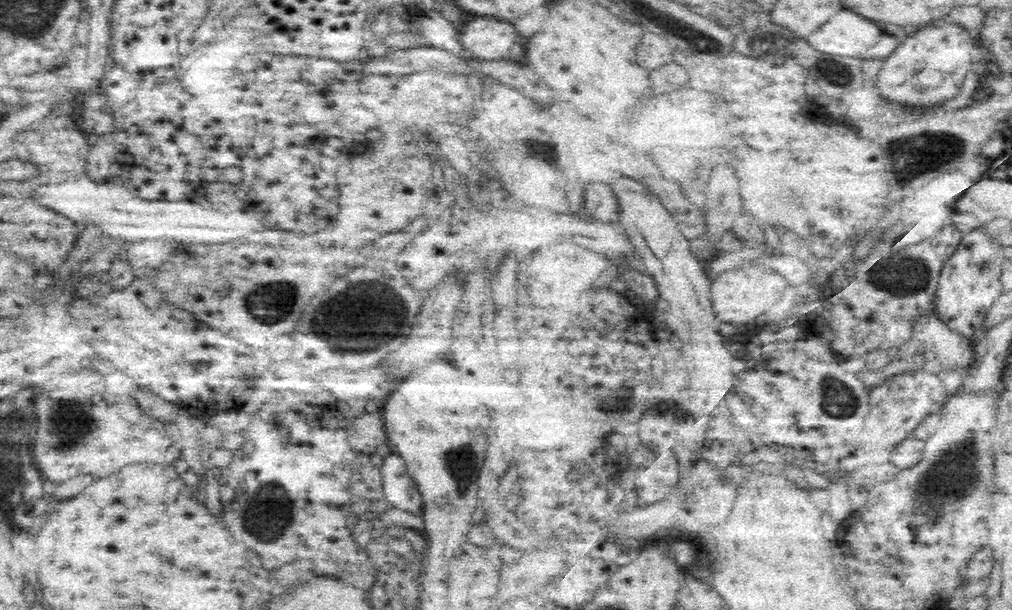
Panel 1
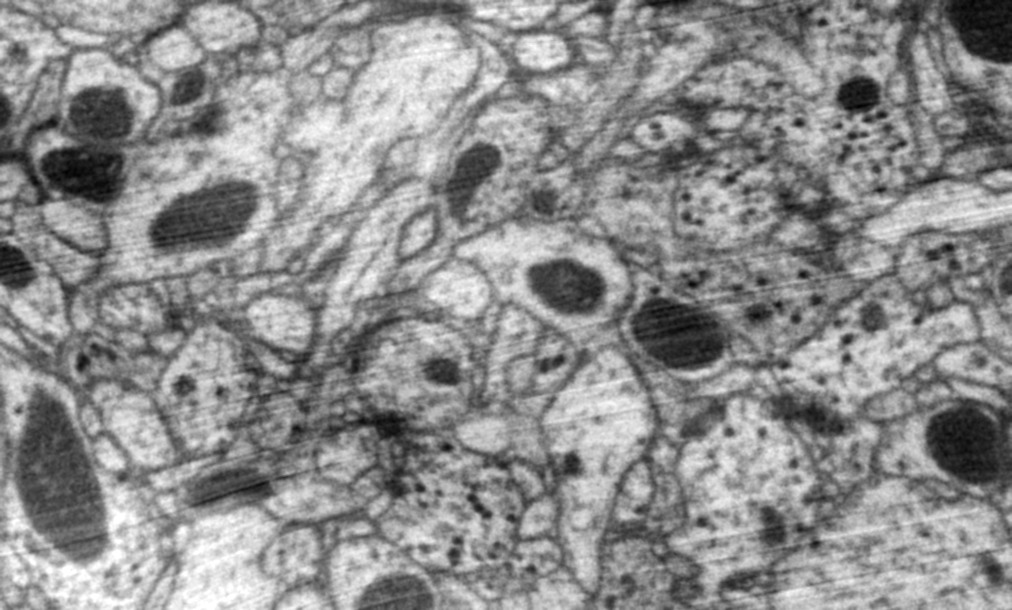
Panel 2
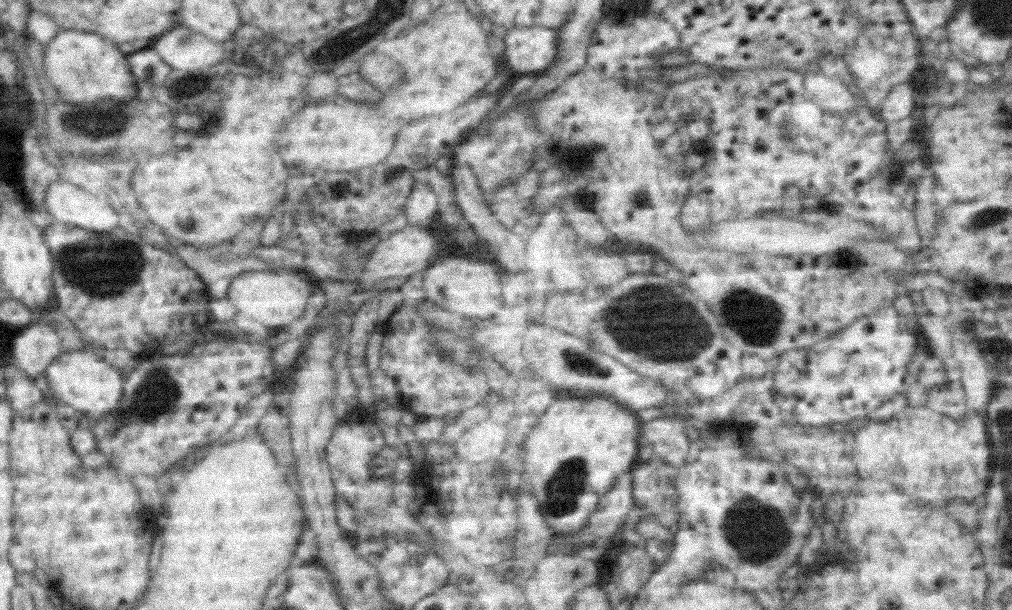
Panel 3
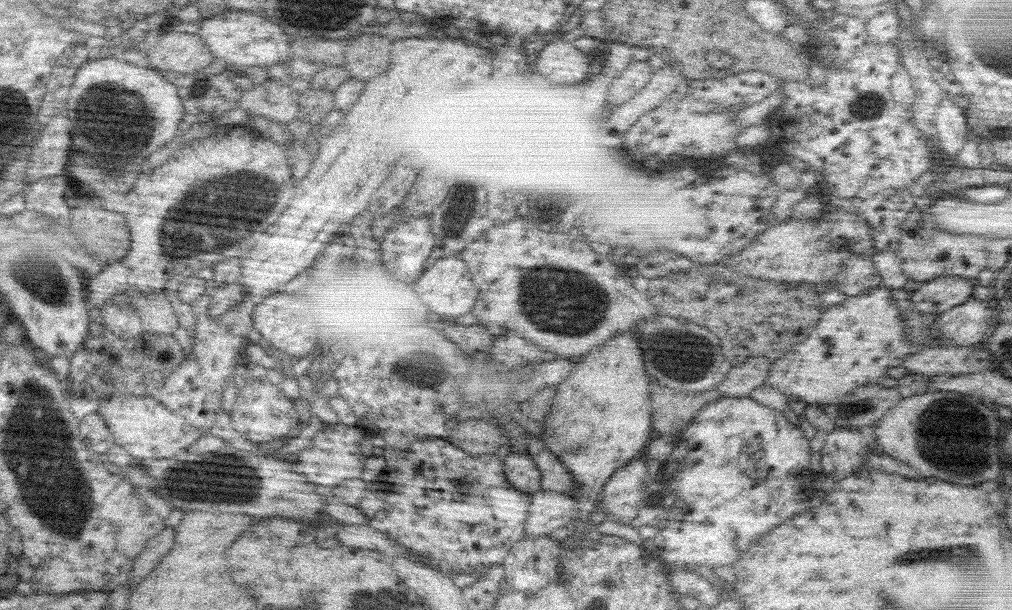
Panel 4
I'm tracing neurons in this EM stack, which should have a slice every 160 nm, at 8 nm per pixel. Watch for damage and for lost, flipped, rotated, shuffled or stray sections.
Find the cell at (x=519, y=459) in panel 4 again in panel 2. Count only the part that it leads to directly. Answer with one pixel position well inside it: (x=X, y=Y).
(x=528, y=479)

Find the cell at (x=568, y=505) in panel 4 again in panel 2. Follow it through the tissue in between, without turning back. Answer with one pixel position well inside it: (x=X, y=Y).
(x=540, y=518)

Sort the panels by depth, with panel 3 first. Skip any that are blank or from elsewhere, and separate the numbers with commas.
3, 1, 2, 4

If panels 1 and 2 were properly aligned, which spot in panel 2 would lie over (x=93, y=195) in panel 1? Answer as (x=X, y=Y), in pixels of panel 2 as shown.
(x=940, y=203)

